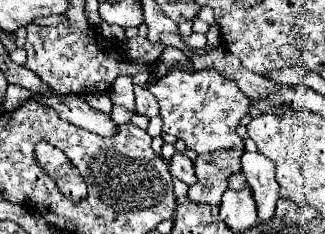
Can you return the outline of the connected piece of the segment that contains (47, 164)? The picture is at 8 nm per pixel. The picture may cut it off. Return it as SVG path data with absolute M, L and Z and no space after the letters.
M41 144L37 148L37 154L39 154L39 164L43 164L43 168L47 168L47 174L55 182L59 182L59 190L65 196L71 196L75 202L79 202L79 200L83 200L83 196L87 196L85 180L81 178L79 170L71 164L69 158L65 158L51 144Z

